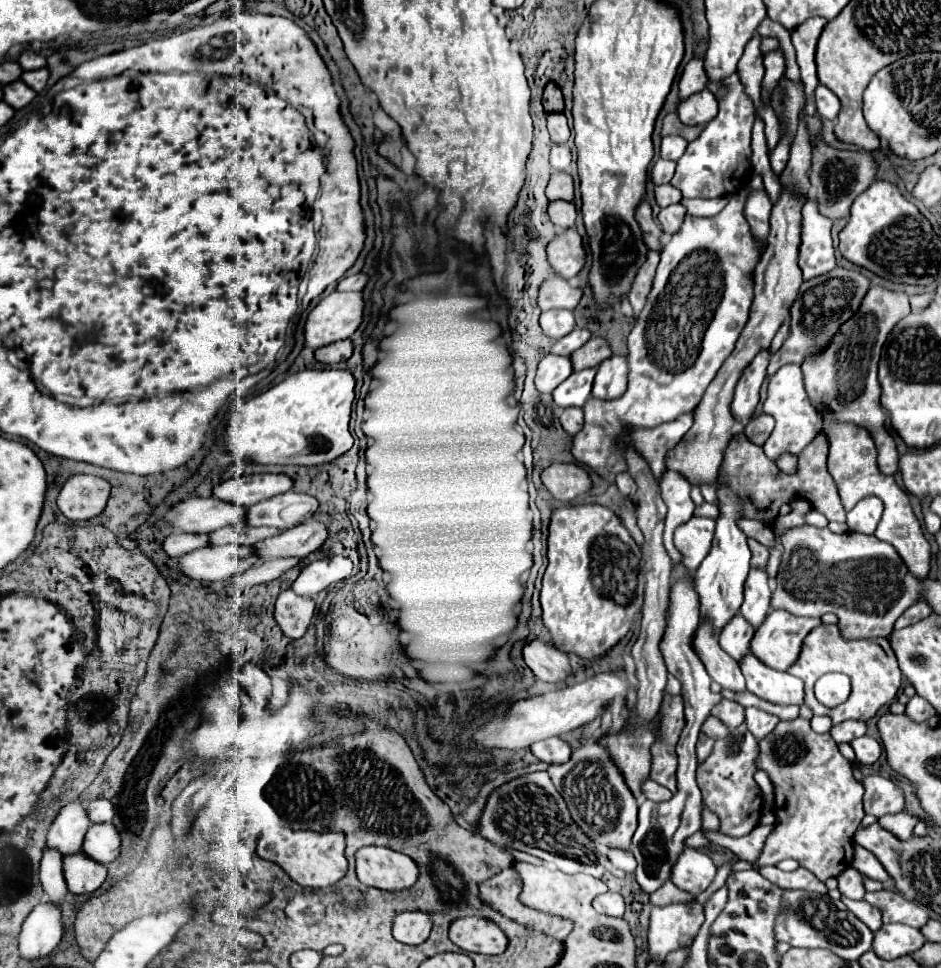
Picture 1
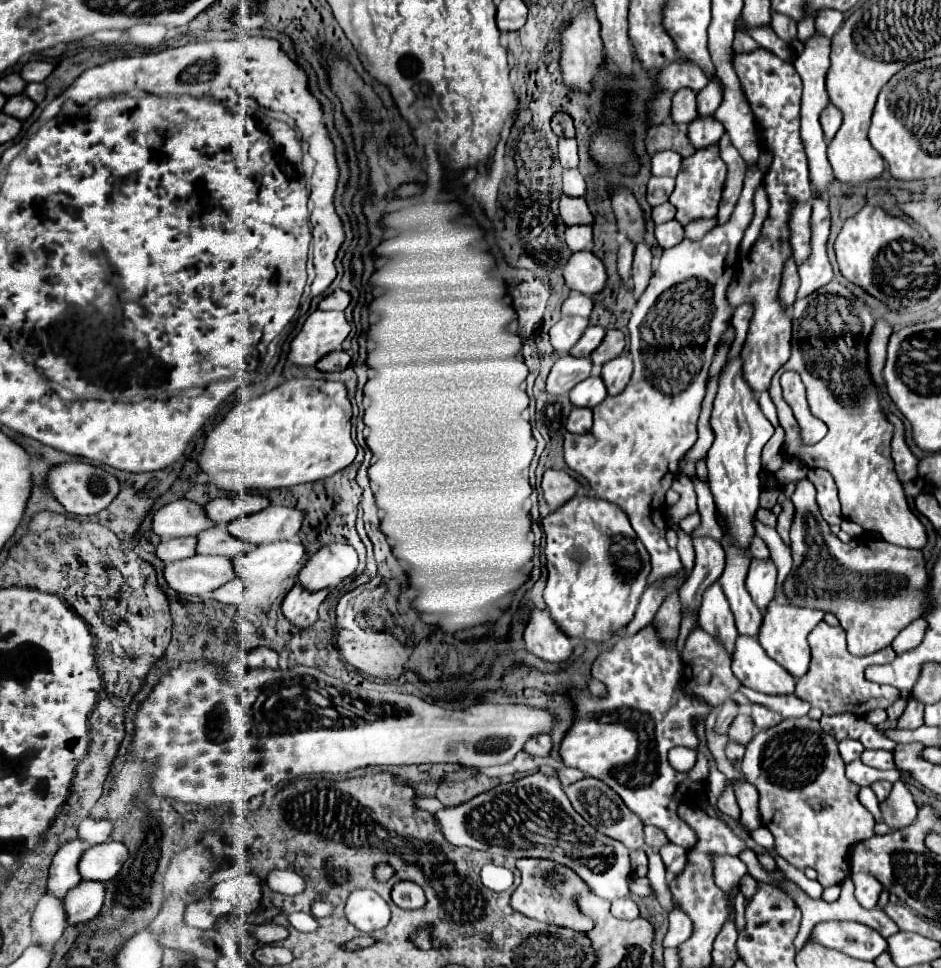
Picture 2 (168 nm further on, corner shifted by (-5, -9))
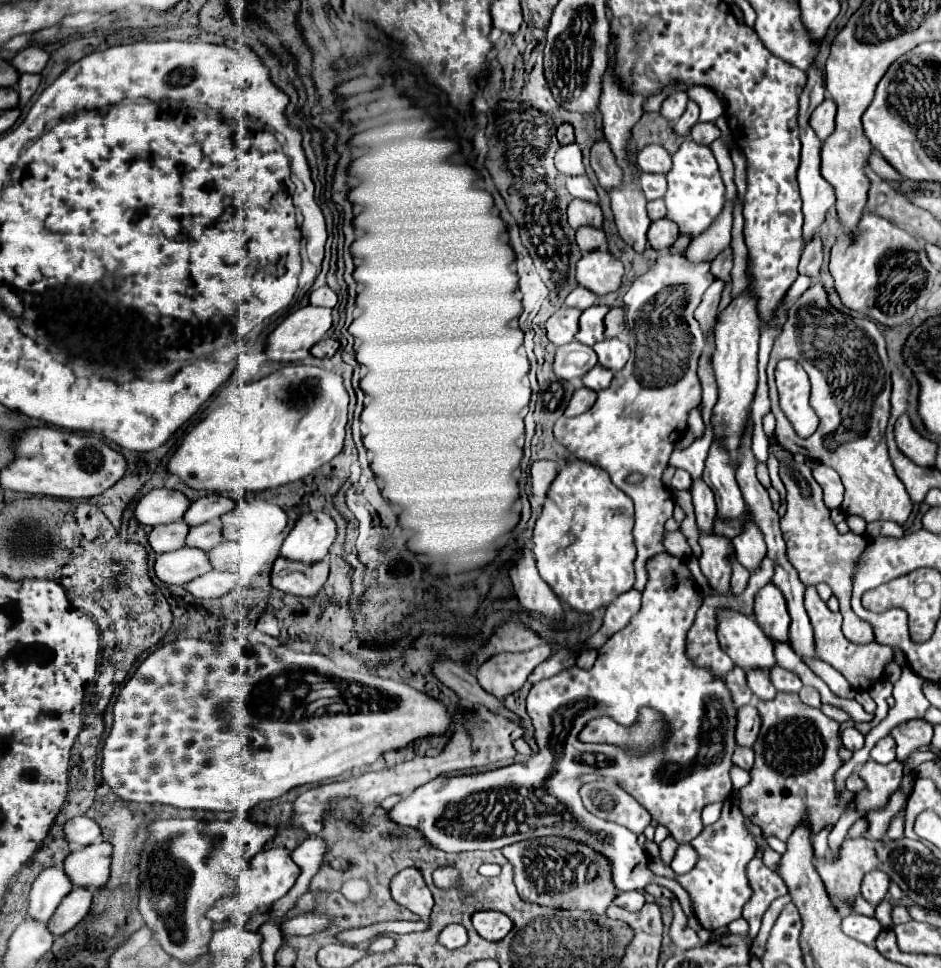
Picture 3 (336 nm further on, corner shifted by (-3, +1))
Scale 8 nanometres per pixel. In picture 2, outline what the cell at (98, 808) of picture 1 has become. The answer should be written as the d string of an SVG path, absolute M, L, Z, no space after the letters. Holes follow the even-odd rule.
M84 819L78 827L78 837L86 839L88 845L104 843L112 833L112 823L106 819Z

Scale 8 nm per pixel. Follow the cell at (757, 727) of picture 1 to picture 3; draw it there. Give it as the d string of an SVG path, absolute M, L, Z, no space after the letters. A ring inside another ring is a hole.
M752 669L750 673L746 673L746 677L748 677L748 687L758 701L772 701L776 697L776 689L770 685L768 673Z

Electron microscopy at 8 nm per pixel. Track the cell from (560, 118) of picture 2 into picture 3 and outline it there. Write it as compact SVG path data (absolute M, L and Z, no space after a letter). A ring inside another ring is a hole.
M562 123L562 125L558 127L558 133L556 133L556 137L558 137L560 145L574 141L574 127L572 127L570 123Z

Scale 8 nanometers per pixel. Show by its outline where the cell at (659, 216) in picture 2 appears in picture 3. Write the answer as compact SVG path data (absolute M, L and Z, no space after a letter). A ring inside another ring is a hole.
M654 199L654 201L648 201L648 217L652 221L656 219L662 219L666 215L666 205L664 205L664 199Z

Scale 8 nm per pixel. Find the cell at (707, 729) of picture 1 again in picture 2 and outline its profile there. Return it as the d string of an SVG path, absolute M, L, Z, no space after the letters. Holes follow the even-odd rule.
M730 741L728 747L726 747L726 757L728 757L732 763L740 763L742 757L744 757L744 747L738 745L738 743L734 743L734 741Z

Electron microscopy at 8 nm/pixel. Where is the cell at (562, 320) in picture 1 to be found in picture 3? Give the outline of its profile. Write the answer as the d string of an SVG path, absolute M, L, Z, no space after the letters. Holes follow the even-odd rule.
M560 307L548 321L546 321L546 333L548 339L554 345L566 345L574 339L578 331L578 317L580 309L570 309L570 307Z

